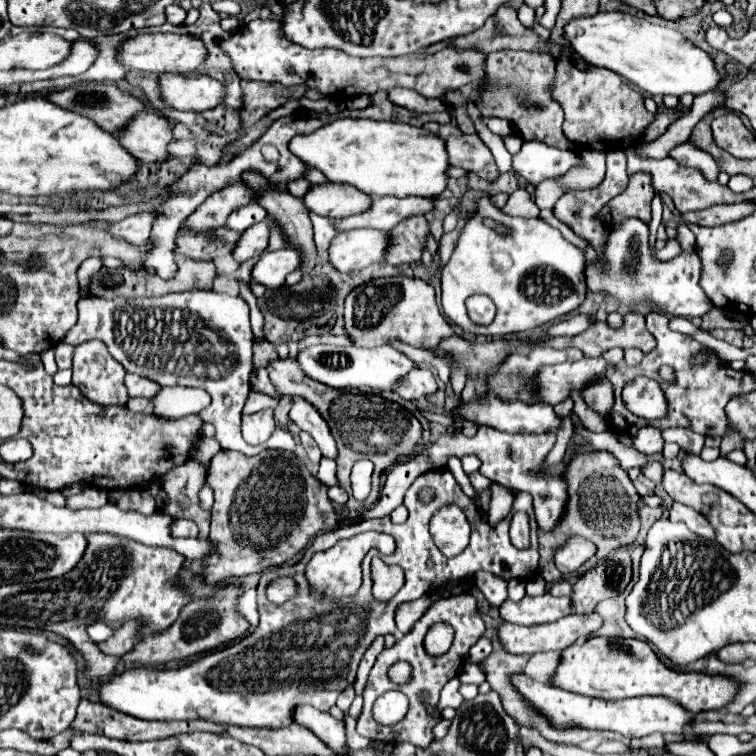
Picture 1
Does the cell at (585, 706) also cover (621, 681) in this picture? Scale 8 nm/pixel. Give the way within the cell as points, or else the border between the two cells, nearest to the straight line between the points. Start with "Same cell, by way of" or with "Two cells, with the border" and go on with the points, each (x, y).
Two cells, with the border (548, 682), (549, 685), (560, 687), (570, 692), (604, 700), (623, 700), (640, 696), (663, 696), (681, 704), (682, 708), (689, 710), (693, 714)

